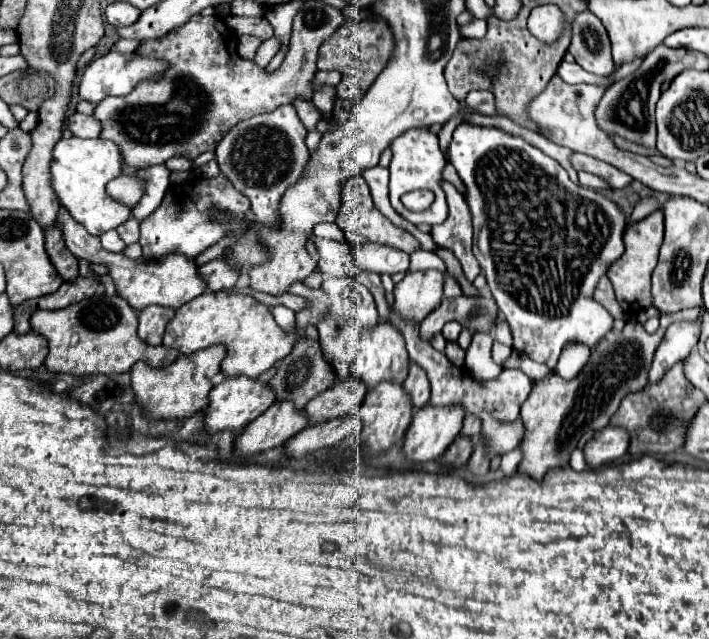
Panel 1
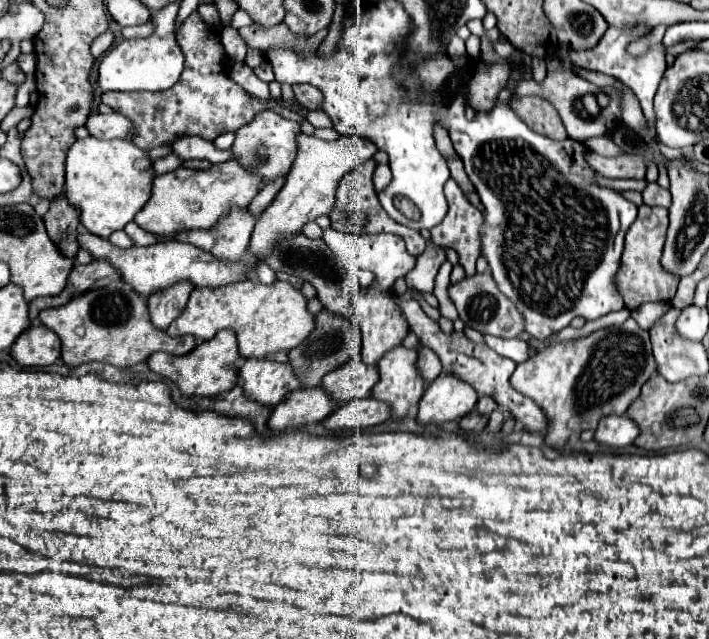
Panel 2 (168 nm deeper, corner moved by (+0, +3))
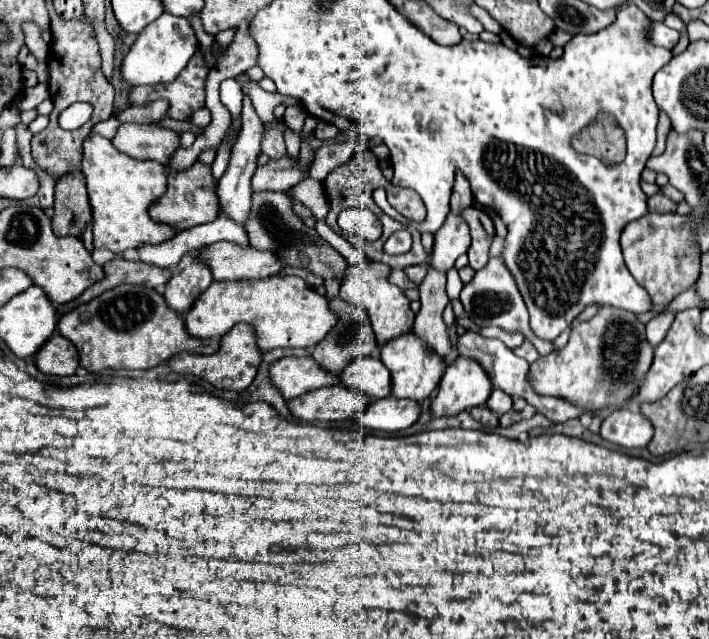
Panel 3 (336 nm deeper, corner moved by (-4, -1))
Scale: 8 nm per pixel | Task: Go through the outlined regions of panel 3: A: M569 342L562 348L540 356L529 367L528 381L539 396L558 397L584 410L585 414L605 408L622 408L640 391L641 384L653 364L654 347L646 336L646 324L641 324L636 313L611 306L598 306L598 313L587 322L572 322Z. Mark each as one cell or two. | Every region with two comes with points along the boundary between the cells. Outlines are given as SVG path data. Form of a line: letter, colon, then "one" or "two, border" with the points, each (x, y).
A: one

